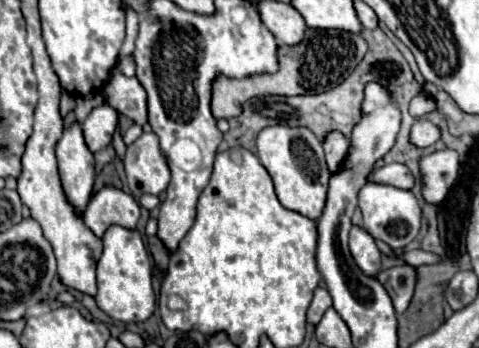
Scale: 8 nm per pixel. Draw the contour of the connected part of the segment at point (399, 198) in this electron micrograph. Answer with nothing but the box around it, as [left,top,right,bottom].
[359,182,421,250]

